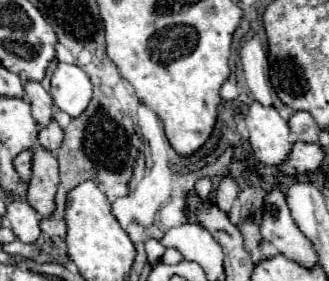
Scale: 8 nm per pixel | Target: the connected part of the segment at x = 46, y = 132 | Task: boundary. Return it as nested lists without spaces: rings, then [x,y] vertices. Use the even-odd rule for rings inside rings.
[[[52,119],[52,123],[48,123],[48,127],[42,127],[38,131],[38,141],[48,151],[56,151],[60,147],[60,143],[62,143],[62,137],[64,137],[62,129],[54,119]]]

